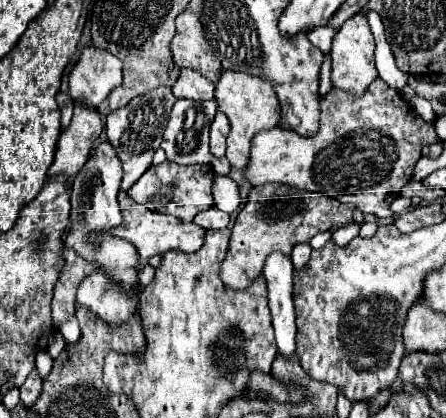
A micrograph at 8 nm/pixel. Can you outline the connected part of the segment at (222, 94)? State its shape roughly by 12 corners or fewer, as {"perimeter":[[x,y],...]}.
{"perimeter":[[224,71],[216,103],[230,119],[226,157],[246,169],[250,139],[280,125],[272,85]]}

